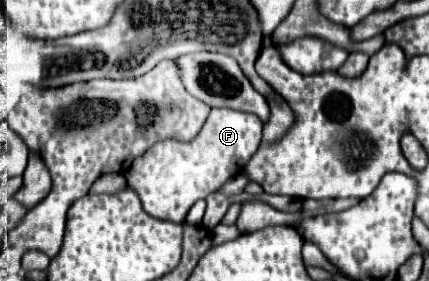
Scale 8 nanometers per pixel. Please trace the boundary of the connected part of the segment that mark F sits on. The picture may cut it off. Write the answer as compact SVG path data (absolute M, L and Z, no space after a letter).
M212 109L202 133L192 143L160 141L150 147L138 161L132 163L126 173L128 187L134 189L148 215L164 221L184 223L190 207L198 199L206 199L210 193L222 187L222 183L234 173L240 173L262 141L262 123L254 113L236 109Z

